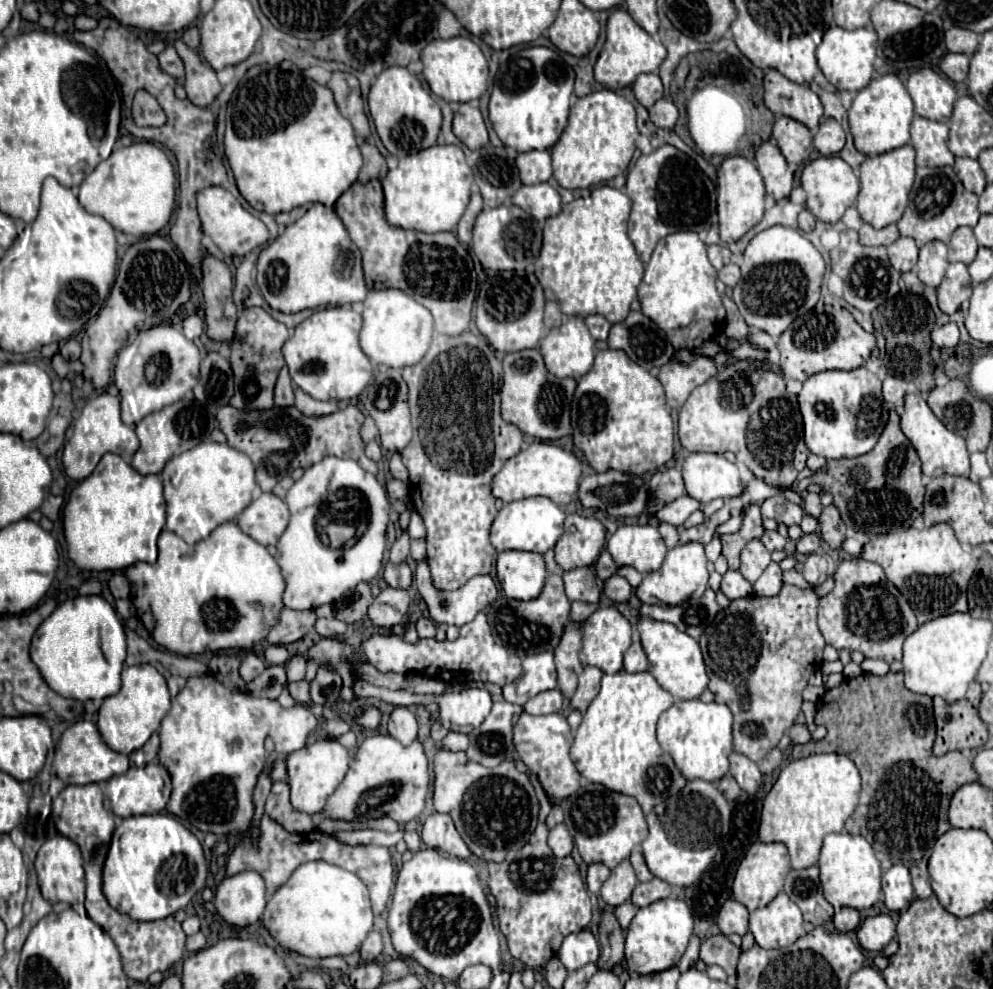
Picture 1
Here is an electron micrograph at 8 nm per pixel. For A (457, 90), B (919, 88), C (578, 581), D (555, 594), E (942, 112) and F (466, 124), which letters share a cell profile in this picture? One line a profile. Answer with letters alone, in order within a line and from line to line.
A
B E
C
D
F

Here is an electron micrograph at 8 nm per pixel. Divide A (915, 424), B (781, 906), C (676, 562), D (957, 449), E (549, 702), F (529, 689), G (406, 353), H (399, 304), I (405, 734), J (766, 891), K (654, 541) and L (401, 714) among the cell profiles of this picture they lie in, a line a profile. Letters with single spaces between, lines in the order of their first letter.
A D
B
C
E
F
G H
I L
J
K

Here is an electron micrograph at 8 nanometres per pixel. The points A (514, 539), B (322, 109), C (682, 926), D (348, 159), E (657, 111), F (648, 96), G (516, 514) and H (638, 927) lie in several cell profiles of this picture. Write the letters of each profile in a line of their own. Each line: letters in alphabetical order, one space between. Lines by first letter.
A G
B D
C H
E
F

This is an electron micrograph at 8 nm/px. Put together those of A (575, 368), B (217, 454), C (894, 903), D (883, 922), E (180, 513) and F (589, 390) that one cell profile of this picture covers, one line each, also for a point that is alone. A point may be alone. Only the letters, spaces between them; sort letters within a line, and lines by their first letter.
A
B E
C
D
F

